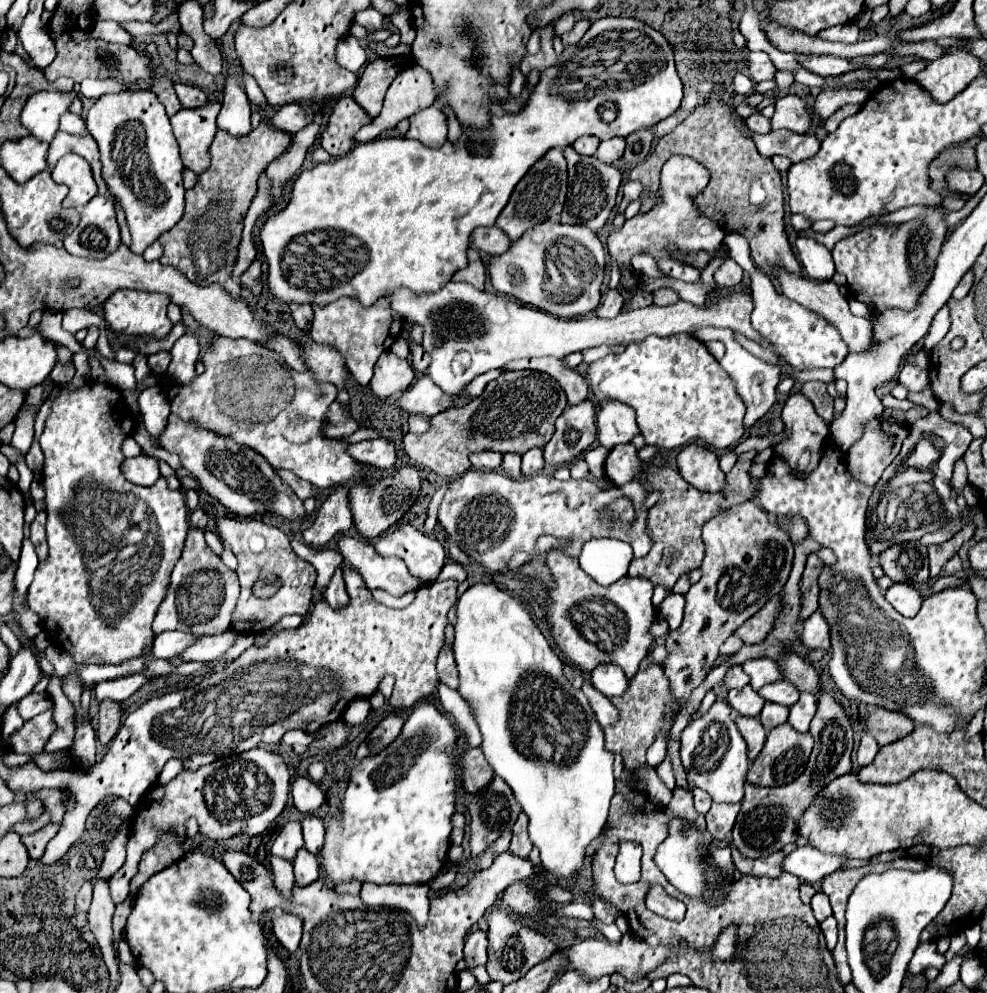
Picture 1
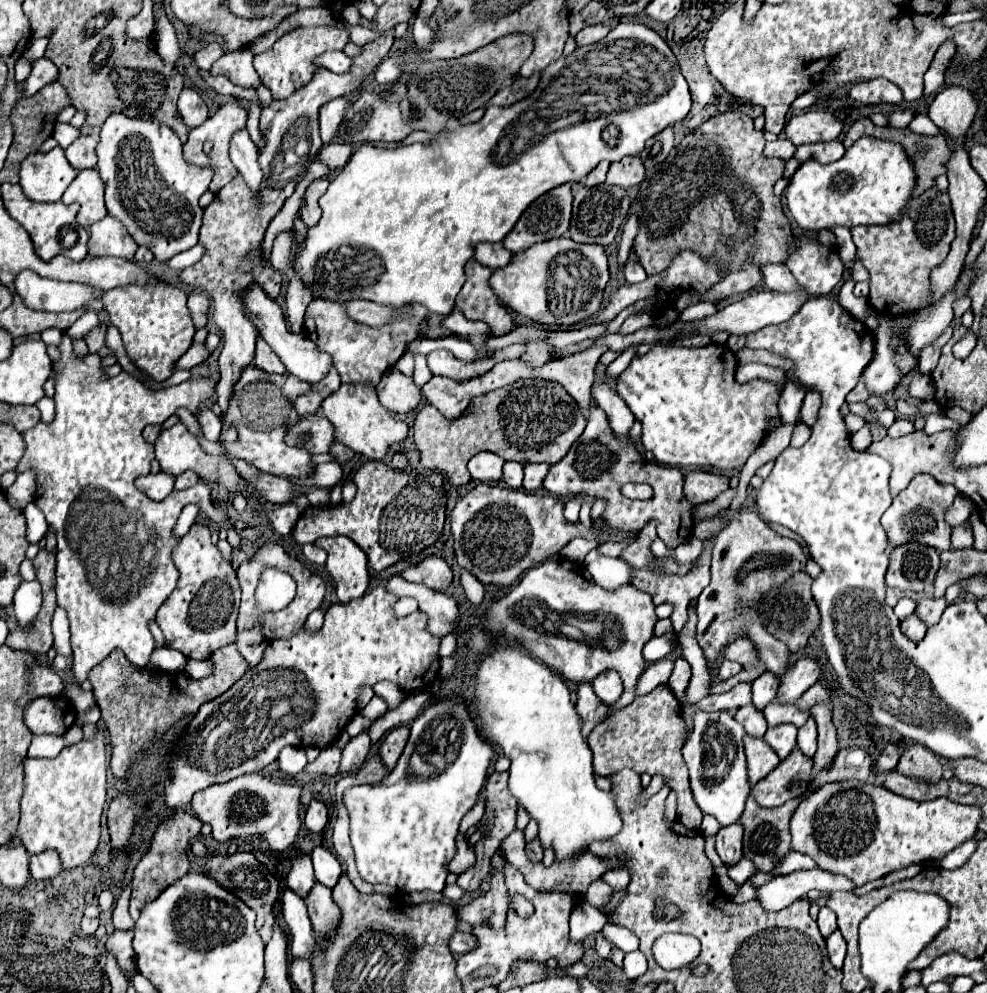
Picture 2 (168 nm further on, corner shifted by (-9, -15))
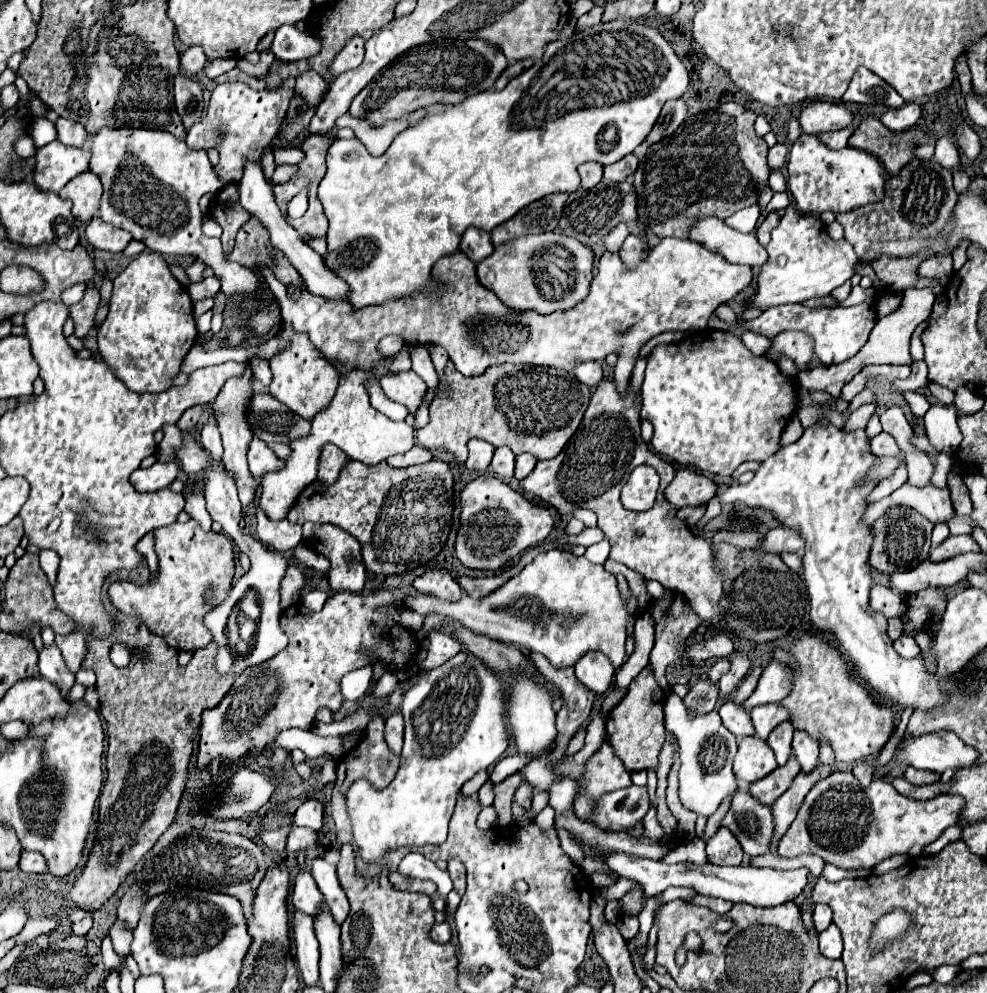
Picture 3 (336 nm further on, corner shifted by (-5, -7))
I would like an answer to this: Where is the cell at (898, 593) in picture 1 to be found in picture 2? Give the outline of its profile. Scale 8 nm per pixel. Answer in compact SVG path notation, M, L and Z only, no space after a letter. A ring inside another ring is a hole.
M913 612L911 616L907 616L903 622L901 622L901 630L905 632L905 636L909 636L911 640L921 640L927 632L927 626L925 622Z

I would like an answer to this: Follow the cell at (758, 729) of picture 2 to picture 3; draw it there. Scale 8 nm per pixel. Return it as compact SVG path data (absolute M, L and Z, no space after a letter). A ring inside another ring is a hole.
M725 702L719 708L719 716L723 720L723 726L729 728L731 734L735 734L737 738L745 738L745 736L753 736L753 724L749 722L749 712L745 712L745 708L741 708L735 702Z

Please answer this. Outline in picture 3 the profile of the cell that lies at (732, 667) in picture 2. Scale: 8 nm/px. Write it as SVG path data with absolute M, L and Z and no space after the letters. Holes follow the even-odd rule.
M721 658L721 660L717 660L717 662L711 666L707 678L709 678L713 684L717 684L719 678L721 678L727 670L729 670L729 660L727 660L727 658Z

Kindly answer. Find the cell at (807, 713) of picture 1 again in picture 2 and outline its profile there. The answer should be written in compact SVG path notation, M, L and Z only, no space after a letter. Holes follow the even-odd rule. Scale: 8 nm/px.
M809 716L809 720L805 722L805 726L799 728L797 746L801 748L801 752L805 756L813 756L813 752L817 750L817 724L815 724L813 716Z

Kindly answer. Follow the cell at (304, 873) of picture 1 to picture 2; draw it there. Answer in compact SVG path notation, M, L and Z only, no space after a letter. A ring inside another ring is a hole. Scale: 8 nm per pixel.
M315 882L307 894L307 908L317 936L329 936L339 920L339 908L331 898L331 890L321 882Z

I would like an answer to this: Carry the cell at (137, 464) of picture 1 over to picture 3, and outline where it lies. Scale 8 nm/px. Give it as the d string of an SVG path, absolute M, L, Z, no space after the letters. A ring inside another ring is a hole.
M155 462L149 468L137 468L131 474L131 484L135 490L141 492L153 492L167 488L179 474L179 464L177 462Z

